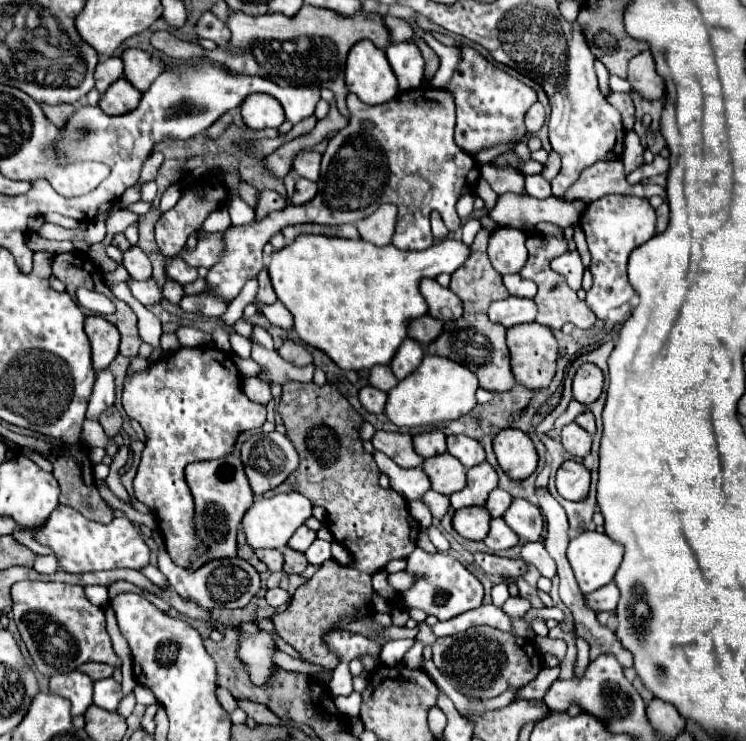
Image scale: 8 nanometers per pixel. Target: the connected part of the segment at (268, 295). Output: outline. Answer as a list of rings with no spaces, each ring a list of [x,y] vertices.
[[[266,269],[258,275],[258,293],[256,293],[256,301],[254,303],[258,307],[258,315],[262,315],[262,307],[264,305],[276,303],[276,295],[274,295],[274,289],[272,289],[272,283],[270,283],[270,277],[268,277]]]

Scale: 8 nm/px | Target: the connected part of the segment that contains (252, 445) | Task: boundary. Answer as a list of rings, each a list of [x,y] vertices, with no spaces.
[[[278,431],[250,435],[250,439],[244,441],[240,453],[242,453],[242,463],[244,463],[244,469],[246,469],[246,477],[248,477],[250,487],[252,487],[256,497],[260,497],[266,491],[278,487],[280,483],[284,483],[284,479],[288,475],[292,475],[292,471],[298,469],[298,465],[300,465],[300,457],[298,457],[294,445],[290,443],[290,439],[286,435],[280,435]]]

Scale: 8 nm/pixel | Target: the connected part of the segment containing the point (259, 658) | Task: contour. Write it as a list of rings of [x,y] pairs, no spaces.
[[[240,631],[238,657],[248,665],[248,675],[256,685],[262,685],[270,675],[270,669],[274,667],[270,647],[274,647],[274,641],[268,633],[262,631],[260,635],[248,635]]]

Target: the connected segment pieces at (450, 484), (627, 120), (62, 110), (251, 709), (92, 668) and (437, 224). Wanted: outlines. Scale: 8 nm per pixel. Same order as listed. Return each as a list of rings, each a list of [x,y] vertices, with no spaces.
[[[450,453],[424,459],[422,469],[430,477],[432,489],[442,495],[452,495],[466,485],[466,467]]]
[[[608,91],[606,95],[608,103],[612,107],[616,107],[622,115],[622,123],[626,129],[632,129],[634,127],[634,105],[632,105],[632,99],[628,93],[614,93],[614,91]]]
[[[58,105],[58,107],[42,107],[44,109],[44,115],[58,127],[58,129],[64,129],[66,127],[66,121],[72,117],[72,113],[76,111],[72,105]]]
[[[244,699],[244,701],[238,701],[238,707],[244,709],[248,713],[248,717],[252,717],[256,723],[268,723],[268,725],[278,725],[280,723],[280,719],[266,705]]]
[[[82,663],[82,669],[86,675],[90,675],[92,681],[98,681],[98,679],[104,679],[104,677],[112,677],[112,667],[110,665],[104,665],[104,663]]]
[[[432,211],[432,213],[430,213],[430,223],[432,223],[432,235],[434,235],[434,239],[442,241],[442,239],[448,237],[448,231],[446,231],[446,227],[444,227],[444,223],[442,223],[440,213]]]

